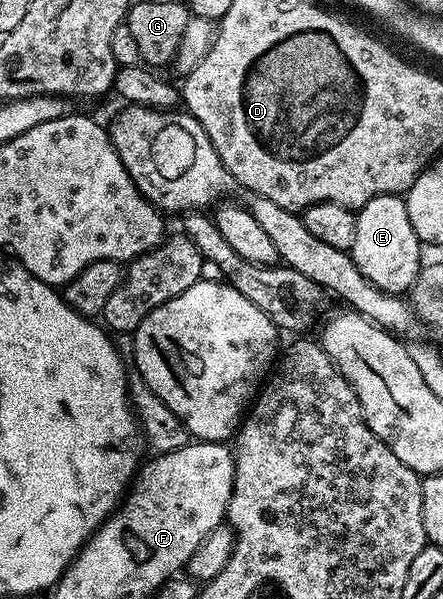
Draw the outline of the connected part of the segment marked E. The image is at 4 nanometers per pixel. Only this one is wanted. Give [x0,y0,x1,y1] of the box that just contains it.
[351,194,423,295]

